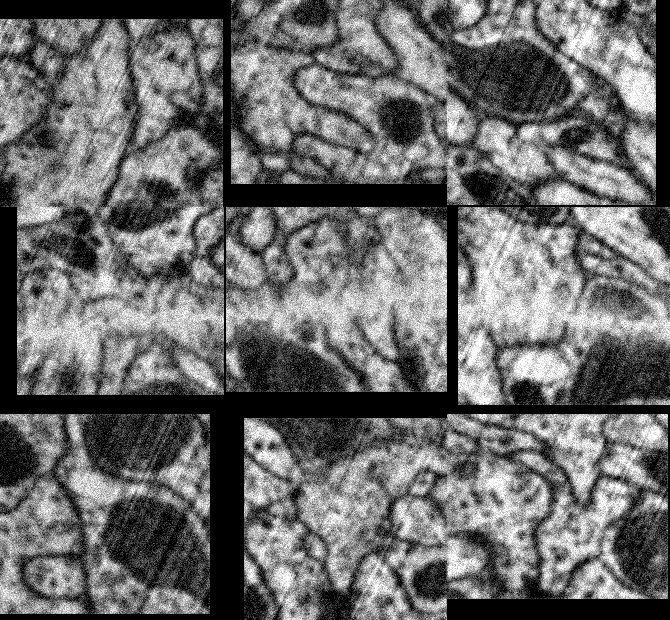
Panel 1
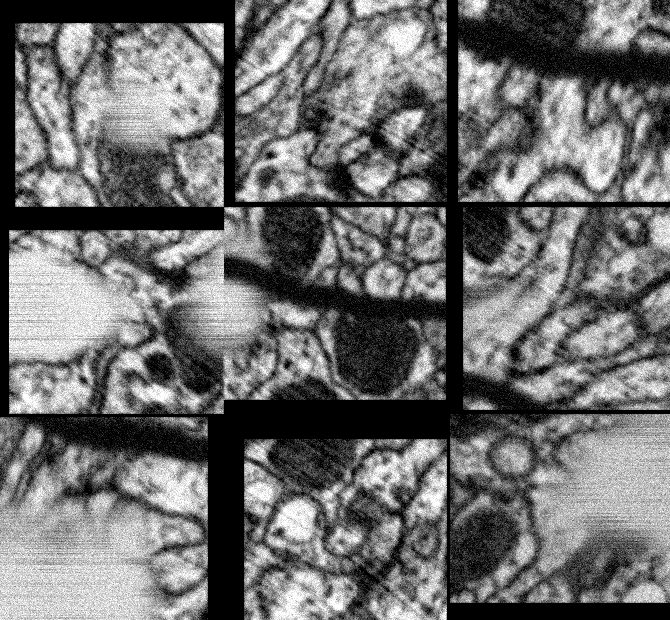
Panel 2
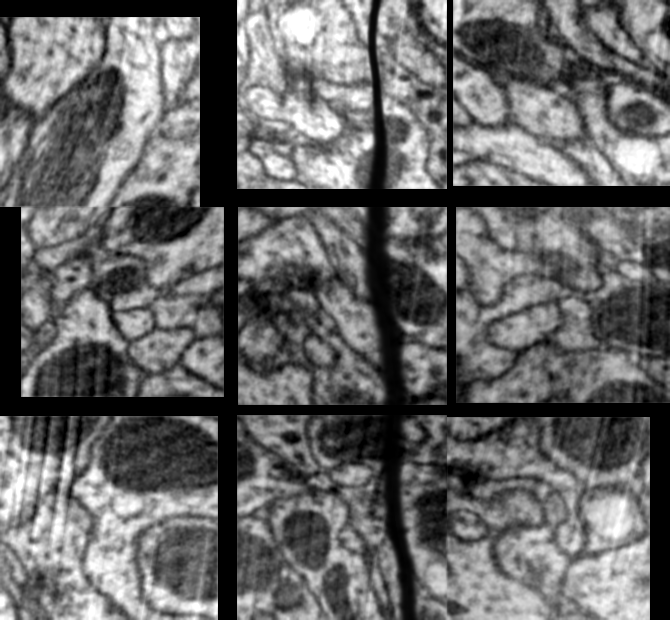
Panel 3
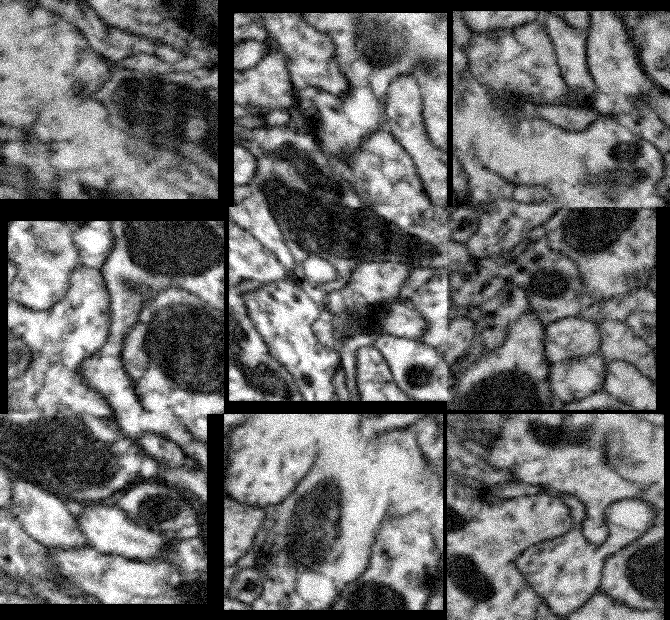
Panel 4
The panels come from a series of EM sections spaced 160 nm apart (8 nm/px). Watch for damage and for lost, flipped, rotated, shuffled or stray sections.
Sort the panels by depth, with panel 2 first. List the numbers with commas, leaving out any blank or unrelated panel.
2, 3, 4, 1

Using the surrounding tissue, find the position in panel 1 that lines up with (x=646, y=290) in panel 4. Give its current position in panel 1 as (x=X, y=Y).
(x=190, y=275)

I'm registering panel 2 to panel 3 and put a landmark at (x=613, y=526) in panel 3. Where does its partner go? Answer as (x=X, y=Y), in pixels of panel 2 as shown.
(x=302, y=532)

